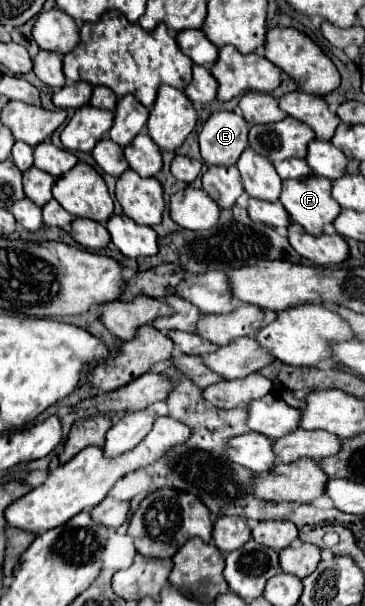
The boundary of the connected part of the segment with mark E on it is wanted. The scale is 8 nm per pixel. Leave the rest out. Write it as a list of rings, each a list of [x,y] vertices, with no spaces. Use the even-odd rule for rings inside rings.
[[[216,111],[200,131],[200,153],[206,165],[234,165],[246,149],[248,125],[234,111]]]

